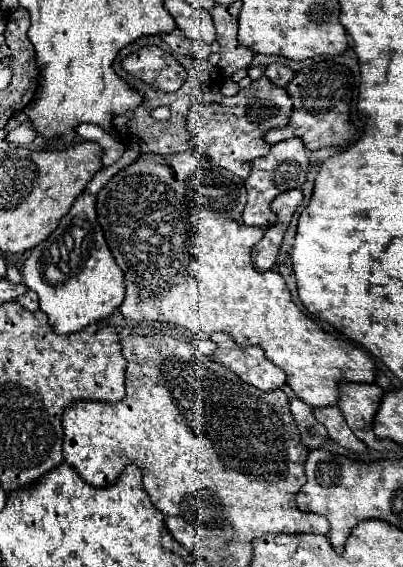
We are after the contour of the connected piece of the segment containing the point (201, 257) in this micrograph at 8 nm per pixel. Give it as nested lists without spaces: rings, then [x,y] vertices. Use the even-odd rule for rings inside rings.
[[[144,154],[112,176],[96,196],[96,210],[110,252],[124,272],[126,298],[120,306],[122,316],[134,322],[170,322],[190,330],[194,336],[226,332],[244,348],[262,346],[268,360],[286,372],[288,386],[294,394],[312,408],[336,404],[340,382],[374,382],[376,366],[364,350],[326,334],[314,320],[300,312],[278,272],[254,270],[250,252],[264,236],[264,230],[242,224],[244,206],[244,180],[224,168],[216,168],[204,154],[202,162],[192,154],[176,154],[172,158]]]

